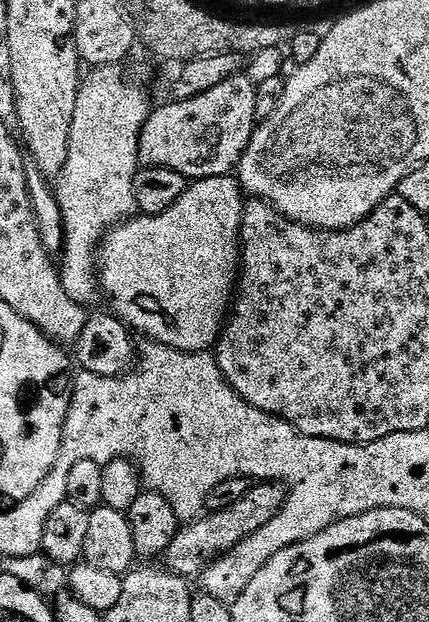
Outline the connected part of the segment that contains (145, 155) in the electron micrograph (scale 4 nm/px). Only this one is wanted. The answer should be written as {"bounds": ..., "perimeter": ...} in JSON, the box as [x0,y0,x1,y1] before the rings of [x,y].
{"bounds":[137,74,259,182],"perimeter":[[[245,74],[235,75],[227,78],[219,86],[215,86],[213,90],[208,90],[207,93],[199,94],[190,100],[176,100],[174,99],[171,104],[165,104],[162,108],[154,107],[149,113],[147,122],[143,126],[141,136],[139,138],[139,146],[137,150],[137,159],[144,167],[147,168],[170,168],[179,174],[183,174],[186,180],[192,182],[194,180],[206,180],[212,176],[227,176],[230,175],[240,165],[243,154],[247,150],[247,146],[251,142],[255,129],[258,127],[259,121],[255,114],[255,98],[257,97],[257,84],[254,81],[249,81]]]}

